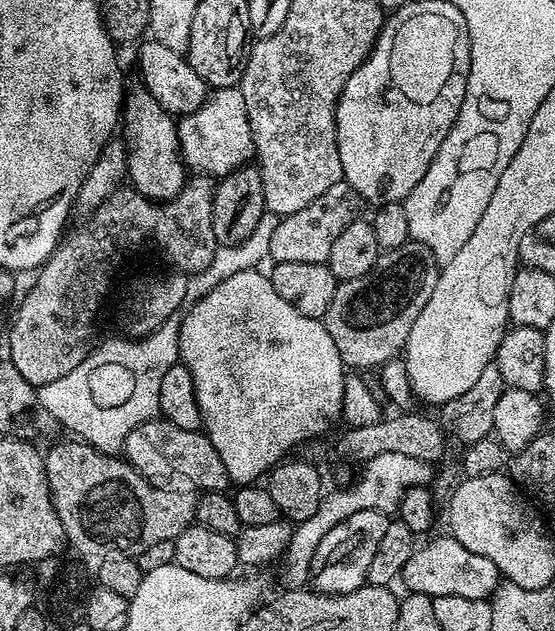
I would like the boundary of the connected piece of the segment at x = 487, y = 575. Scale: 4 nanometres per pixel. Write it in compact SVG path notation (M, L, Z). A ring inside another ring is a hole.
M451 534L433 535L429 544L421 543L416 553L406 562L402 573L405 589L427 596L454 594L454 598L478 598L488 600L502 583L501 572L490 558L468 550L462 542Z

